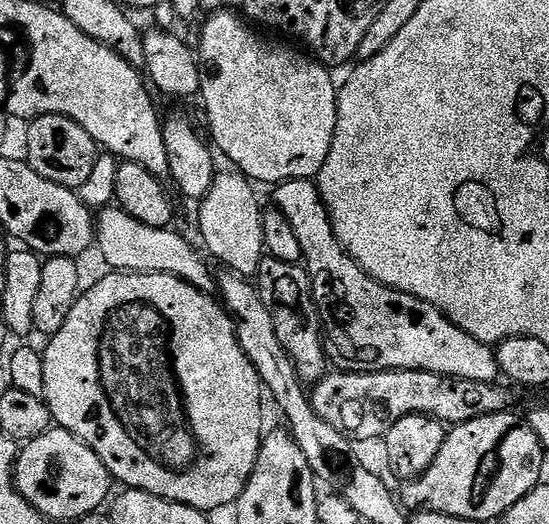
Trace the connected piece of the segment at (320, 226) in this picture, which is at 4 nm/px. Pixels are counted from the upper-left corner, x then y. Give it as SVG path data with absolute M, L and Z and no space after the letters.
M288 180L282 184L276 185L272 189L272 203L283 214L283 218L287 218L287 222L291 222L291 230L295 230L295 238L299 238L299 250L303 257L304 267L309 273L309 280L314 284L313 298L319 305L319 312L326 321L333 320L340 310L341 304L349 311L349 324L345 324L341 328L341 337L337 340L337 356L342 360L344 367L349 370L359 372L386 372L387 370L419 370L420 372L430 372L431 374L439 374L440 376L450 376L456 380L466 380L467 382L487 382L494 383L498 379L499 369L497 367L497 353L490 345L479 342L475 338L471 338L471 334L467 334L459 326L455 326L448 318L442 314L435 306L431 306L427 302L423 302L419 297L412 296L406 292L400 292L394 288L388 288L386 284L381 284L375 278L371 278L371 274L367 274L357 263L349 257L347 252L341 248L340 242L335 238L335 232L329 222L329 212L325 209L325 203L321 197L321 192L317 188L313 180Z

